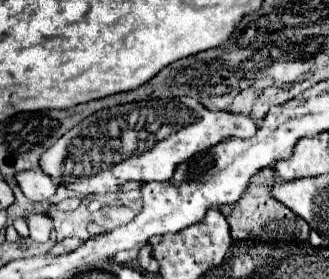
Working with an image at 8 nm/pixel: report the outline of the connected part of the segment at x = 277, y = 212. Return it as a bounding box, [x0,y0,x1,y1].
[218,167,310,241]

